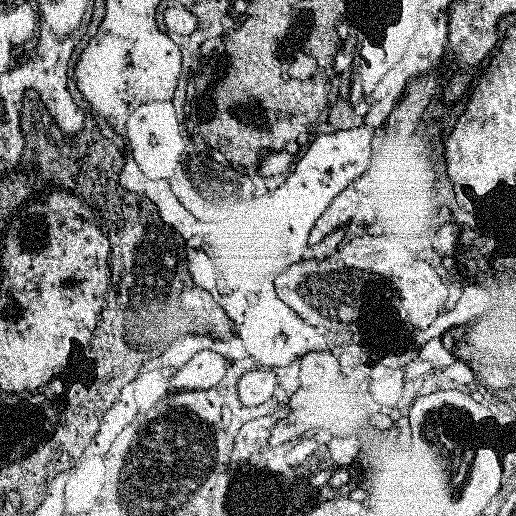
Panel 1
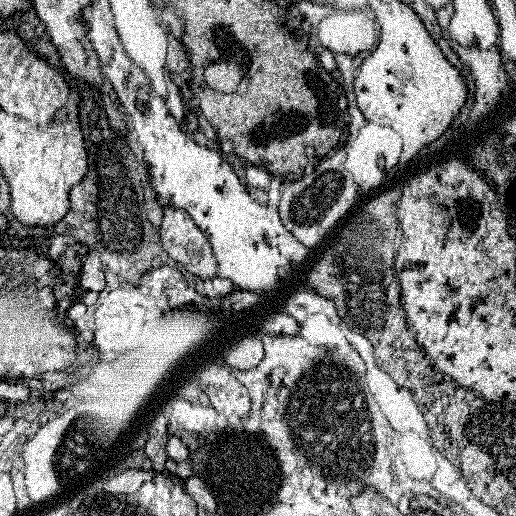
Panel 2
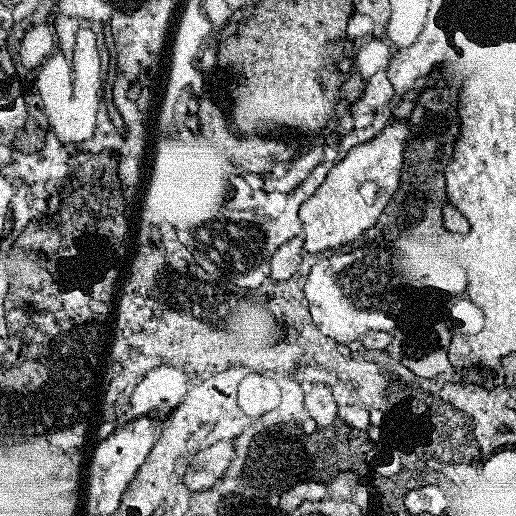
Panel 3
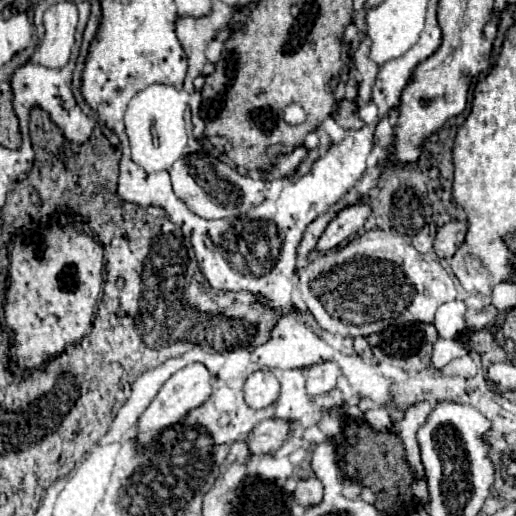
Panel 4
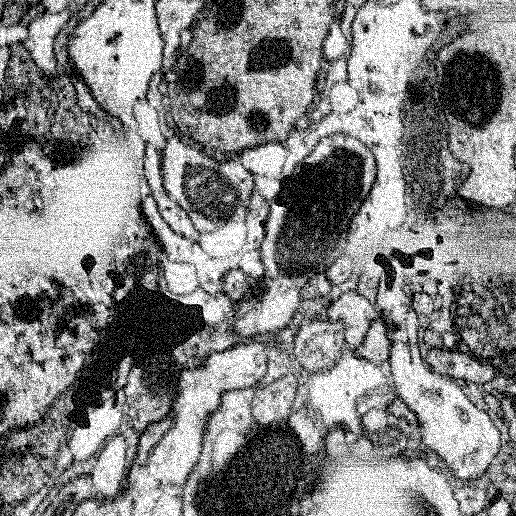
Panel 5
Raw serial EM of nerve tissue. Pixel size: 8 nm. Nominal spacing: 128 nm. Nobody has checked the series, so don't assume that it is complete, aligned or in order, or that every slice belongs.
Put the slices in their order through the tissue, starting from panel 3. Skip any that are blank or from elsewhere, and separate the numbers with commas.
3, 4, 1, 2, 5

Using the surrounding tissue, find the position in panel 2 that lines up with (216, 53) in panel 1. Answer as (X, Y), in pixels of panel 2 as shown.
(308, 64)

